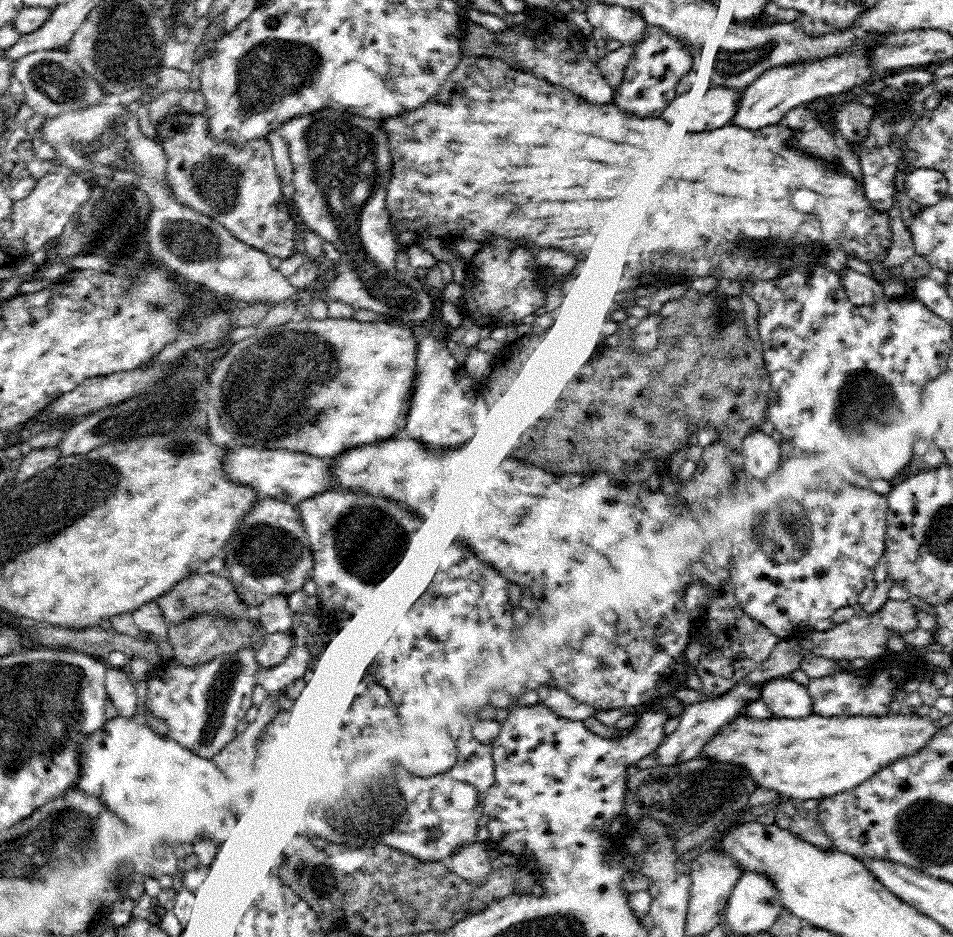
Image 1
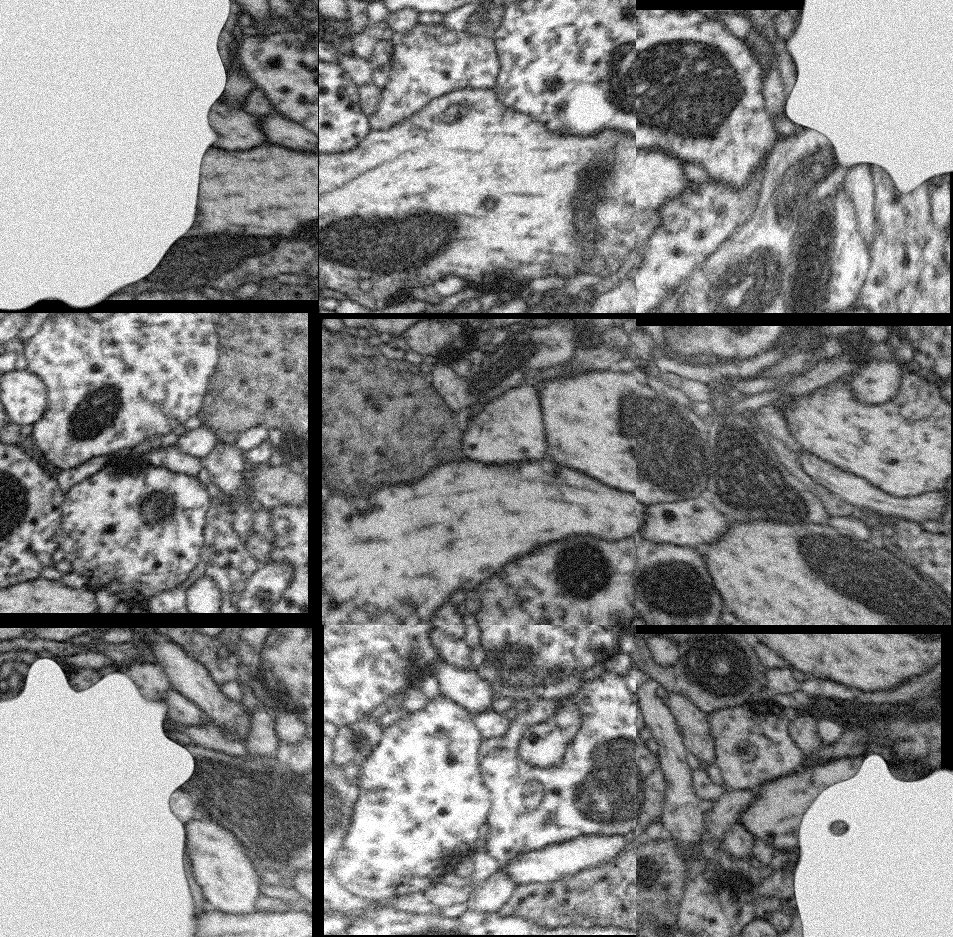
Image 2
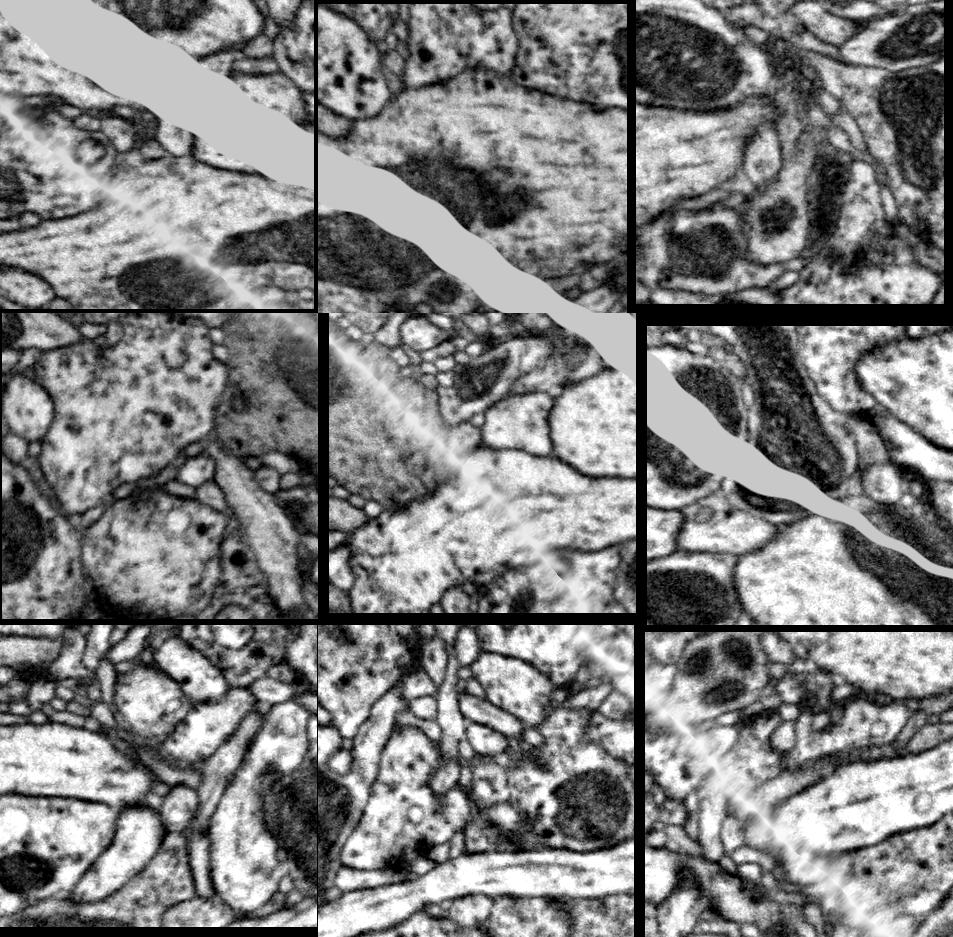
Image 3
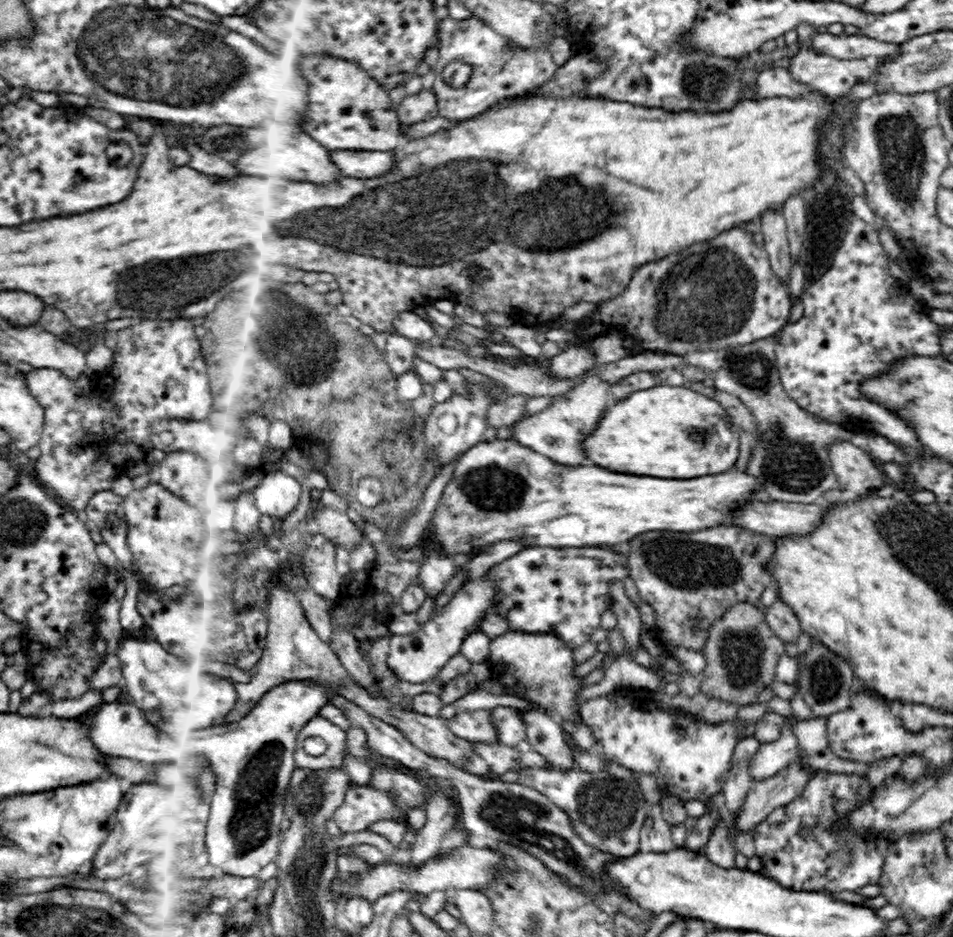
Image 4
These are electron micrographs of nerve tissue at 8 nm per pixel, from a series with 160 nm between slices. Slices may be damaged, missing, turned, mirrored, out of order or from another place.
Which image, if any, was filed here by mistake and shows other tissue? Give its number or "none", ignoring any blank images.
none

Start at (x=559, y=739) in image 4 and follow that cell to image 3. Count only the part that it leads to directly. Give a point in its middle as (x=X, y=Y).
(x=476, y=711)

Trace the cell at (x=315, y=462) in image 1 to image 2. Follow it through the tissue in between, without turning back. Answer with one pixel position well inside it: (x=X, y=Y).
(x=690, y=524)

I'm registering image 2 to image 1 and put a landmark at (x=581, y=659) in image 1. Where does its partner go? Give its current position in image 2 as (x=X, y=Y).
(x=377, y=648)

